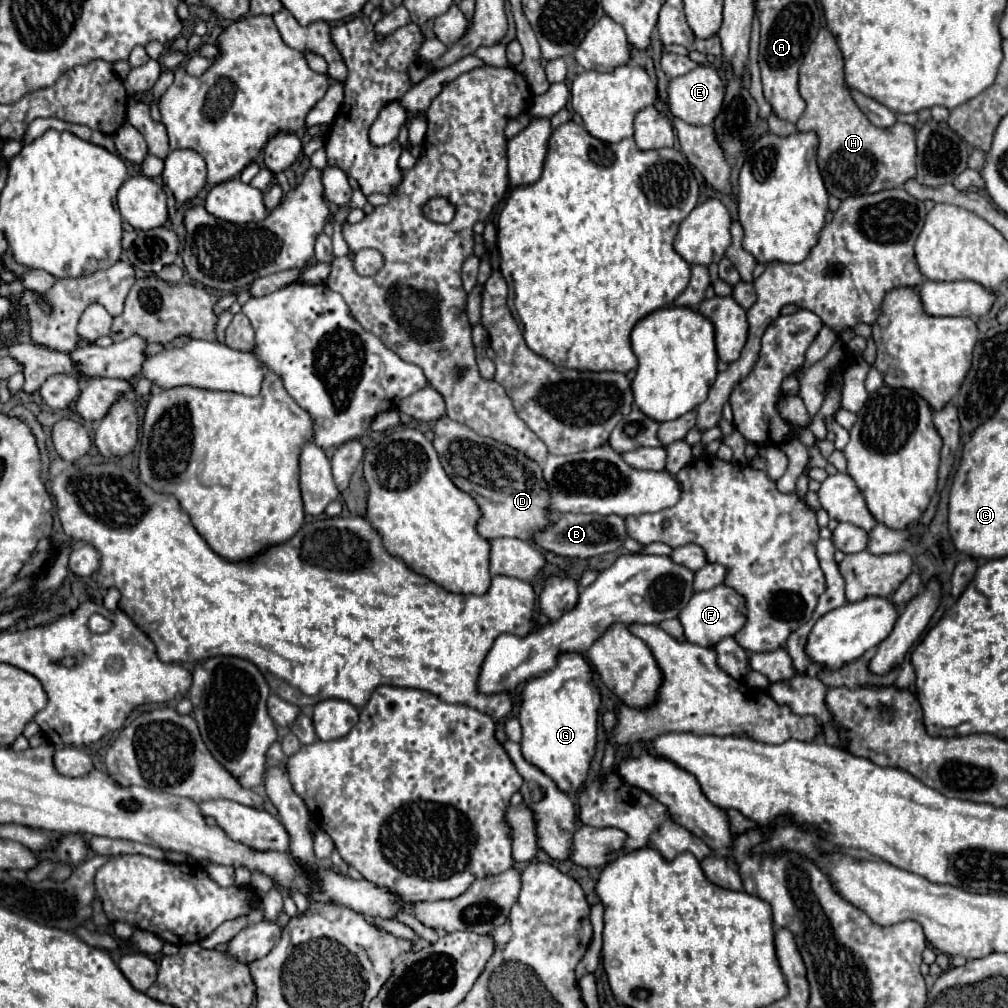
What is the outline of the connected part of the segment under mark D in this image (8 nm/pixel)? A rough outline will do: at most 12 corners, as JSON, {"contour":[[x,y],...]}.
{"contour":[[447,416],[433,446],[481,510],[477,532],[527,540],[547,516],[539,464]]}

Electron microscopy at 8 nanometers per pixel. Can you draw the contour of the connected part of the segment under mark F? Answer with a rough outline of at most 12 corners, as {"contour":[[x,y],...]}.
{"contour":[[695,592],[677,618],[687,642],[713,648],[743,628],[743,596]]}

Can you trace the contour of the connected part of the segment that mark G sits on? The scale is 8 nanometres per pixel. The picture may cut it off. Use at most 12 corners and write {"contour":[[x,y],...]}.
{"contour":[[579,652],[521,692],[521,752],[563,792],[597,744],[601,694]]}

